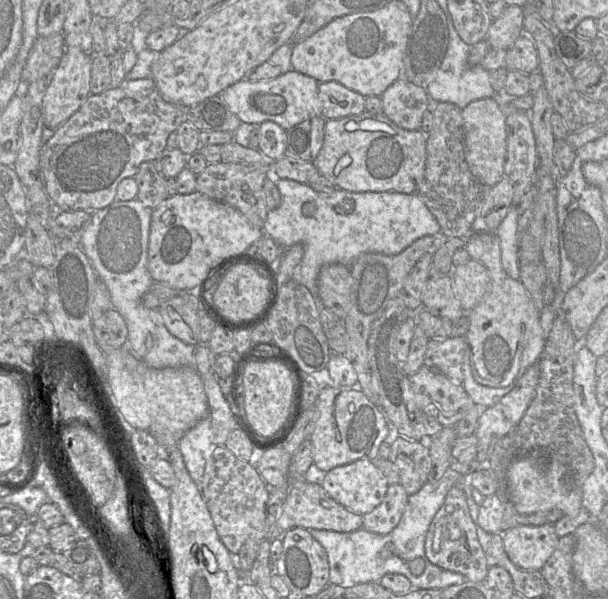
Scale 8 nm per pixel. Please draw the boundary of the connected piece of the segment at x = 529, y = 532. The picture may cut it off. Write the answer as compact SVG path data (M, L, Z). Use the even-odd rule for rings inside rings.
M518 525L503 533L509 559L527 570L540 571L556 549L559 537L554 525Z

